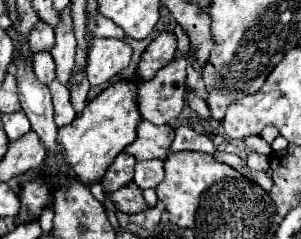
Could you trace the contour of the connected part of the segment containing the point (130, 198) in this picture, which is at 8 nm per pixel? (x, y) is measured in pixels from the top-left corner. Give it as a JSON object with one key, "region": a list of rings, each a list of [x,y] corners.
{"region":[[[131,181],[125,187],[121,187],[119,191],[115,191],[111,199],[113,199],[115,207],[119,211],[123,211],[123,213],[131,213],[133,215],[133,213],[141,213],[141,211],[149,209],[145,199],[143,199],[143,191],[137,187],[135,181]]]}

